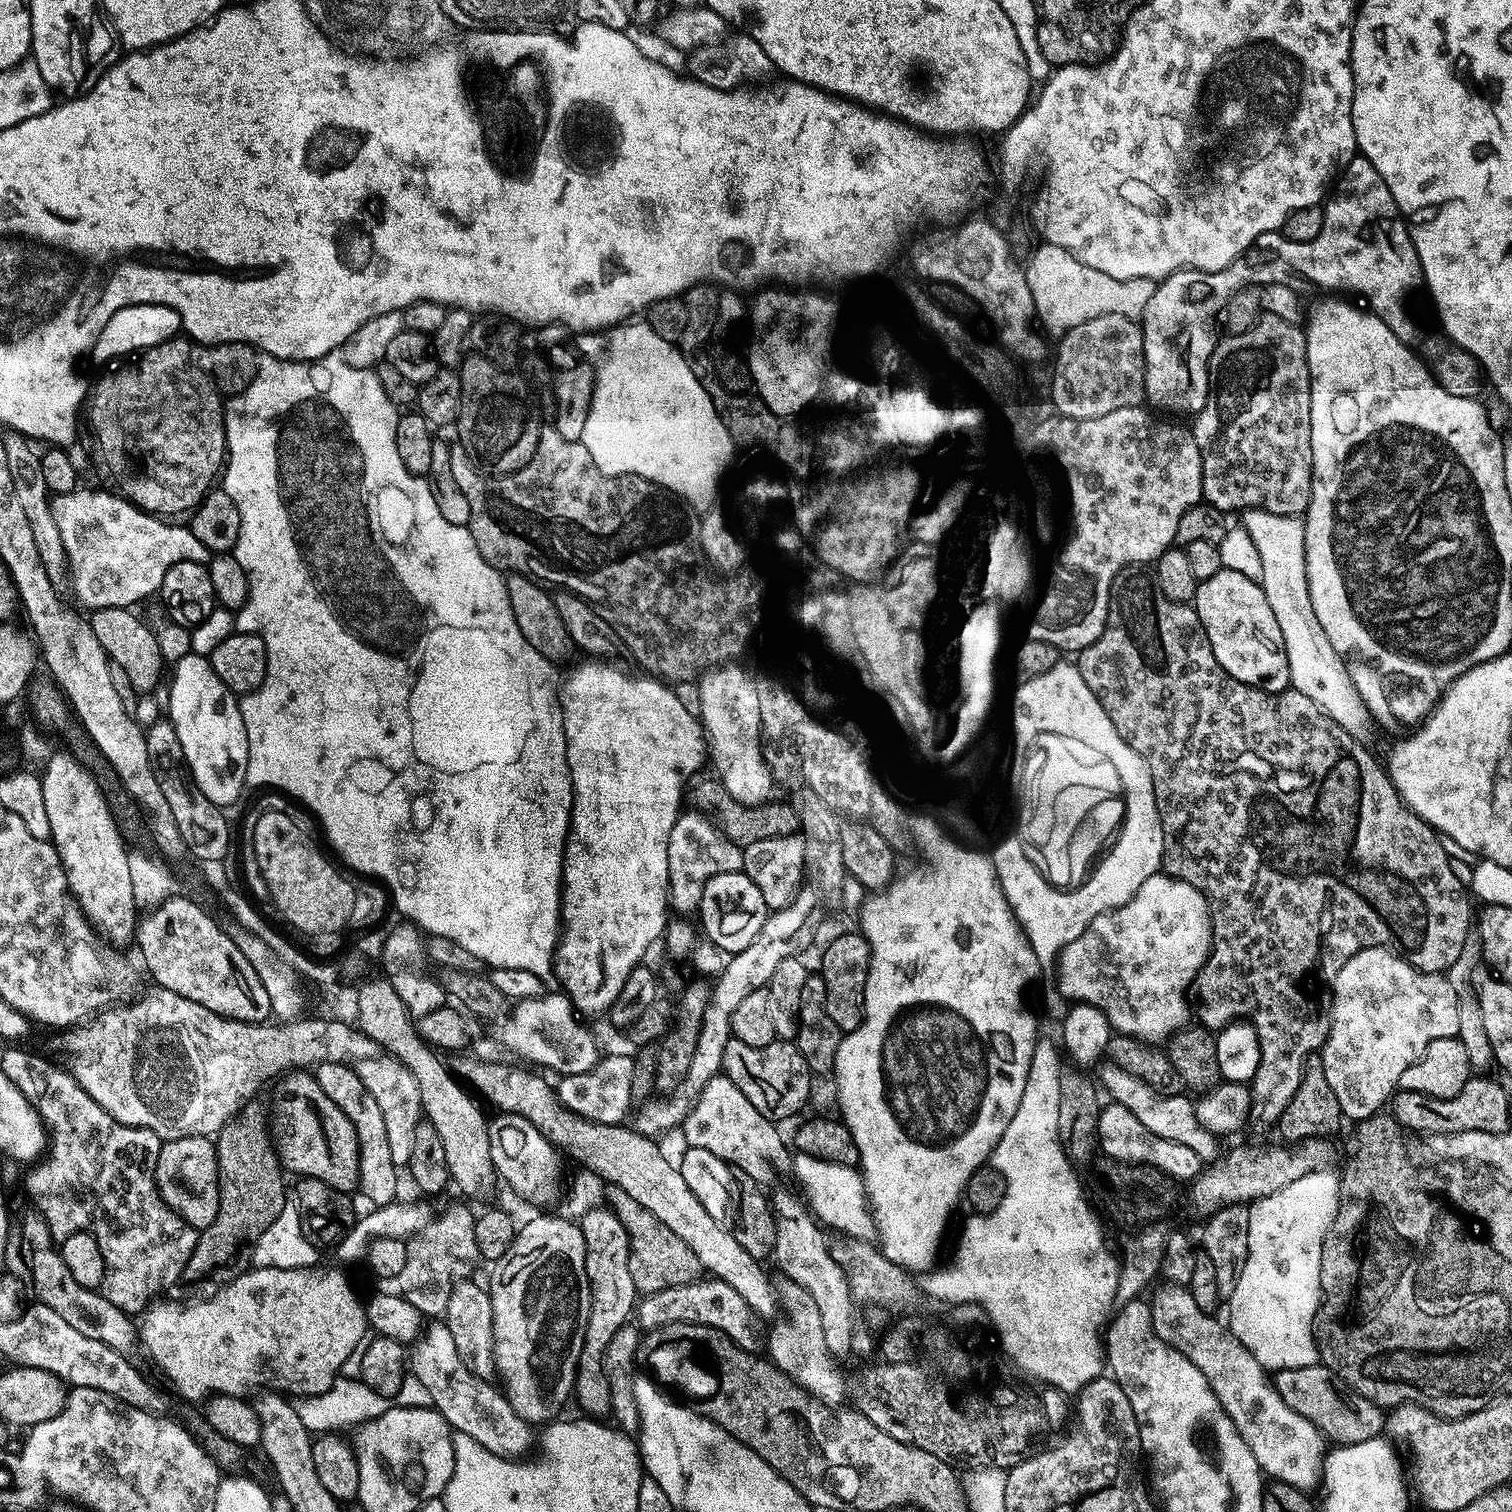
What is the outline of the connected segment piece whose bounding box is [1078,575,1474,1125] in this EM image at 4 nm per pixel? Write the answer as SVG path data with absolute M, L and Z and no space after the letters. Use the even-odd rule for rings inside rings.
M1125 575L1119 581L1118 587L1114 592L1114 611L1109 615L1108 624L1104 627L1104 633L1100 635L1096 641L1088 648L1083 649L1078 656L1078 667L1082 678L1086 682L1086 686L1090 686L1090 690L1096 692L1096 697L1102 702L1102 706L1106 710L1106 714L1110 714L1110 722L1114 722L1114 726L1118 730L1118 734L1122 734L1122 738L1127 742L1136 753L1142 757L1146 762L1146 766L1150 770L1150 778L1154 782L1154 794L1156 795L1156 805L1158 806L1158 814L1162 822L1162 830L1164 831L1164 863L1162 865L1163 871L1169 876L1190 882L1190 886L1194 886L1206 897L1209 902L1211 911L1214 913L1212 917L1212 951L1208 954L1207 962L1202 966L1202 970L1196 976L1194 985L1194 996L1200 999L1200 1009L1195 1009L1194 1016L1196 1016L1201 1025L1209 1030L1219 1030L1225 1028L1241 1018L1253 1024L1256 1028L1256 1033L1260 1039L1260 1065L1256 1071L1256 1077L1250 1082L1250 1091L1253 1097L1254 1116L1261 1120L1264 1124L1275 1125L1279 1121L1280 1115L1286 1110L1286 1106L1290 1106L1290 1098L1294 1098L1294 1090L1298 1090L1298 1082L1302 1082L1302 1074L1304 1073L1304 1065L1308 1063L1309 1056L1319 1053L1324 1046L1324 1039L1328 1037L1328 1020L1320 1016L1303 1016L1300 1013L1300 1008L1304 1008L1308 1004L1306 997L1300 993L1300 983L1304 980L1304 975L1311 970L1316 964L1316 959L1321 959L1322 956L1322 921L1327 917L1327 914L1333 909L1347 909L1349 898L1362 900L1372 912L1376 913L1376 918L1384 924L1386 928L1386 938L1384 938L1385 948L1392 949L1393 952L1409 960L1413 966L1419 969L1420 972L1439 972L1441 974L1447 973L1450 966L1454 966L1454 962L1458 962L1458 954L1462 954L1462 946L1470 938L1471 930L1474 928L1474 908L1472 912L1472 904L1474 905L1473 897L1470 895L1469 889L1460 881L1460 876L1455 872L1453 861L1449 859L1446 850L1442 848L1441 837L1438 835L1435 828L1432 828L1428 823L1417 814L1413 812L1404 799L1401 798L1399 792L1396 790L1396 785L1392 782L1392 777L1387 771L1383 772L1382 769L1376 765L1376 760L1371 756L1369 749L1365 745L1360 744L1350 736L1338 724L1325 713L1318 705L1315 705L1310 698L1302 693L1293 690L1285 690L1283 692L1263 692L1260 688L1255 688L1249 684L1238 682L1238 678L1228 676L1226 670L1222 670L1222 666L1218 662L1218 658L1214 658L1214 650L1210 646L1210 638L1206 634L1206 630L1202 626L1202 622L1198 618L1195 607L1188 604L1179 604L1174 602L1163 590L1160 589L1159 583L1151 575L1148 576L1128 576ZM1284 830L1291 830L1292 833L1297 834L1295 838L1284 838ZM1380 852L1384 852L1384 860L1376 860L1380 856Z

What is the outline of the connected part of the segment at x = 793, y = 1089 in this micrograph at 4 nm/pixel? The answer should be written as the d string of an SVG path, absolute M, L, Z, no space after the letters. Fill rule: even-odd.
M779 1038L770 1046L746 1046L746 1042L741 1040L729 1040L724 1051L722 1072L730 1078L730 1082L734 1082L734 1086L738 1086L738 1090L742 1090L742 1094L746 1094L746 1098L750 1098L750 1106L754 1106L754 1110L758 1110L773 1122L781 1122L780 1120L786 1119L787 1116L794 1115L807 1102L814 1080L814 1073L808 1068L795 1043Z

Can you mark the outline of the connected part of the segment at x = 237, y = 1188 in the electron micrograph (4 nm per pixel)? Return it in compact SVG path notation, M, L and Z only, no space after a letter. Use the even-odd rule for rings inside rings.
M252 1102L225 1124L215 1137L219 1160L219 1208L215 1220L197 1235L194 1252L183 1267L179 1283L194 1284L206 1274L228 1265L240 1248L251 1245L278 1218L276 1204L285 1207L288 1196L284 1188L283 1167L271 1143L268 1120Z

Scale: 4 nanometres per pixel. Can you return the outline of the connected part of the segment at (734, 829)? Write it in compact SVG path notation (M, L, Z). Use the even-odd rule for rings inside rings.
M719 778L711 779L700 780L693 788L691 785L687 789L686 800L687 803L688 800L692 803L689 805L695 811L701 812L703 816L708 817L730 842L745 848L754 842L766 842L766 838L786 838L787 836L795 836L800 832L800 819L794 814L791 803L742 804L728 793L723 780Z

